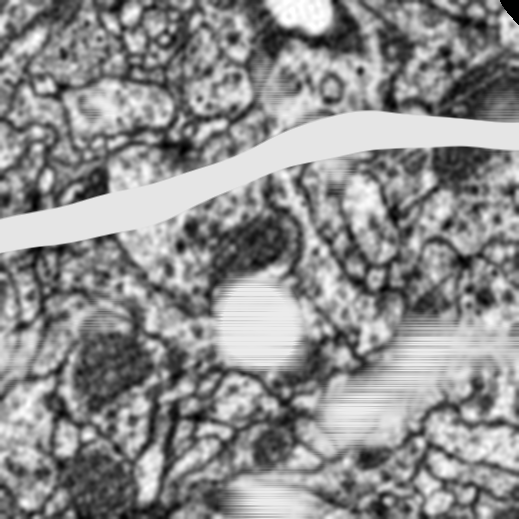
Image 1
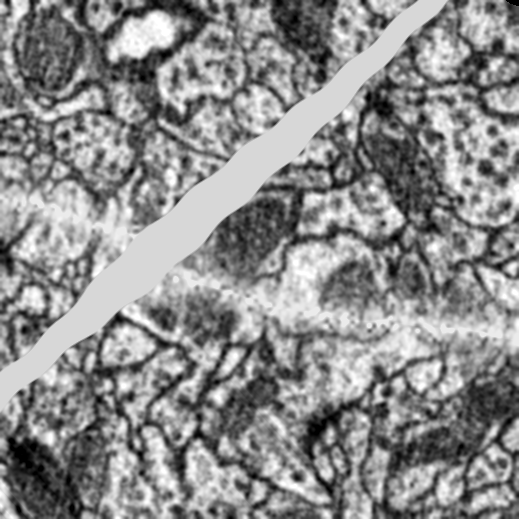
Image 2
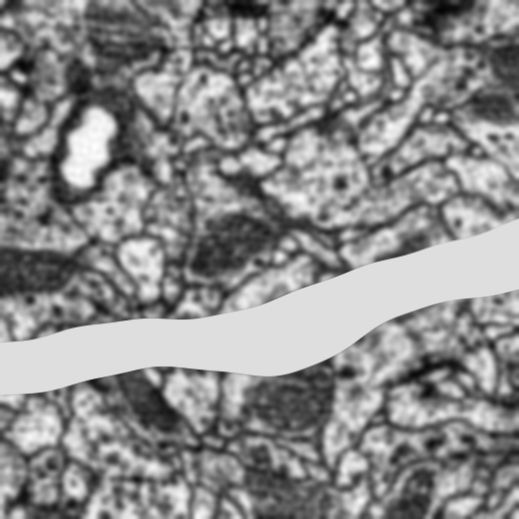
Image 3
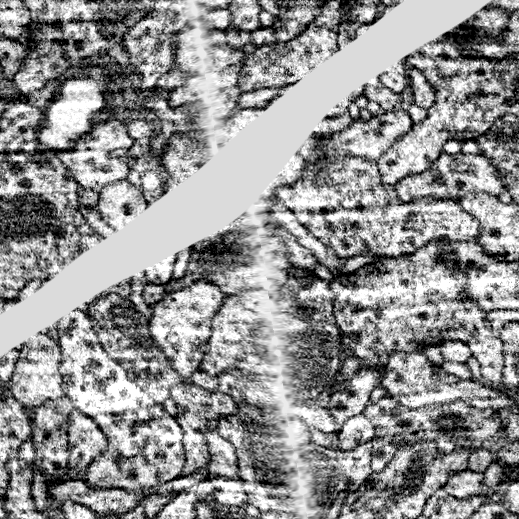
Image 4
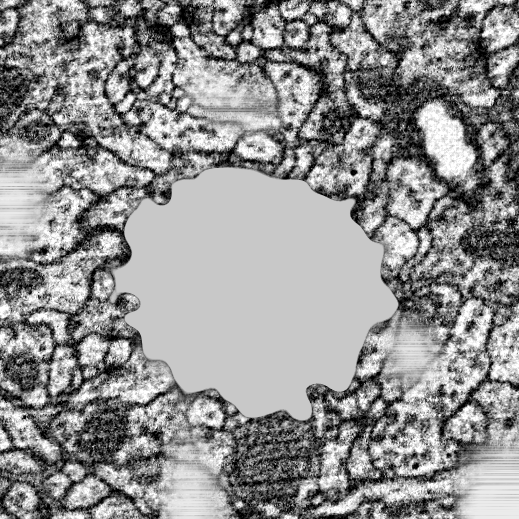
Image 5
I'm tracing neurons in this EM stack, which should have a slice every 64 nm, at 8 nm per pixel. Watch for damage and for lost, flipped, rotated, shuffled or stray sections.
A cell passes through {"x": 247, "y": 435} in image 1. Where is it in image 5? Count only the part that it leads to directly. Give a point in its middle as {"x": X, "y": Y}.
{"x": 101, "y": 433}

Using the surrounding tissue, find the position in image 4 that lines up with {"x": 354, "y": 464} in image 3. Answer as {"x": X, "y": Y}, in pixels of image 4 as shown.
{"x": 357, "y": 433}

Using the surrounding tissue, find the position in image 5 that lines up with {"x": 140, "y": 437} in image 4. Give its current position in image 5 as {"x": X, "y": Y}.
{"x": 416, "y": 432}

